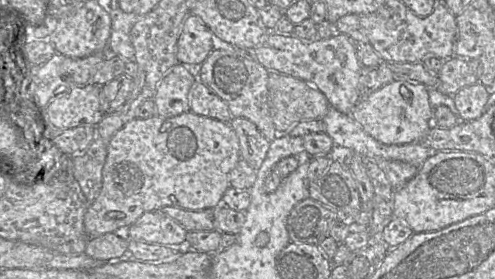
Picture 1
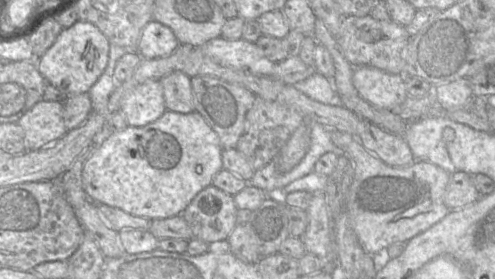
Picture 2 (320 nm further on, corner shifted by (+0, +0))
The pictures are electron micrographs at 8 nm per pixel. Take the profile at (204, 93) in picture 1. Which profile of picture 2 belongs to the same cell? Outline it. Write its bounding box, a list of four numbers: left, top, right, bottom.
[160,71,195,113]

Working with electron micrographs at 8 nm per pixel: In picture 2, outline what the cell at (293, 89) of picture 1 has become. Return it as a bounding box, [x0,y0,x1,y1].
[328,128,450,256]

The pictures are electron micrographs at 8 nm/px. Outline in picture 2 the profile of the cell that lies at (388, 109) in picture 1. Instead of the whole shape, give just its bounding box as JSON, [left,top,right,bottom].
[352,66,408,110]

